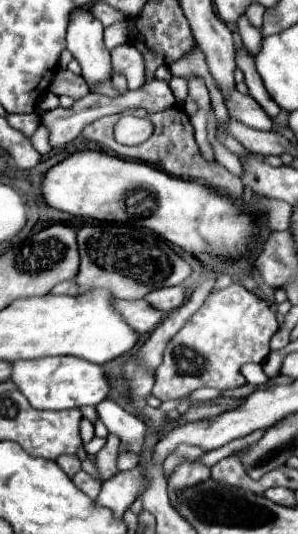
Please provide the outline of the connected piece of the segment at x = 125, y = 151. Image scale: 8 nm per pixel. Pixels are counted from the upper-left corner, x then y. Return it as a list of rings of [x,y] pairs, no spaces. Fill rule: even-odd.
[[[169,107],[169,109],[165,109],[165,111],[161,111],[161,113],[153,113],[153,115],[149,115],[149,113],[147,113],[147,111],[143,111],[143,109],[125,109],[125,111],[123,111],[123,113],[119,113],[119,115],[107,115],[107,117],[101,117],[101,119],[97,119],[97,121],[93,121],[91,125],[87,125],[87,127],[83,129],[83,137],[85,137],[85,139],[89,139],[89,141],[95,141],[95,143],[101,143],[105,149],[113,151],[113,153],[115,153],[115,155],[119,155],[119,157],[145,161],[145,163],[149,163],[149,165],[155,165],[155,167],[163,169],[165,173],[169,173],[169,175],[173,175],[173,177],[181,177],[181,179],[189,179],[189,181],[203,183],[203,185],[207,185],[207,187],[215,189],[215,191],[225,193],[227,197],[231,197],[231,199],[235,199],[235,201],[239,201],[239,199],[241,199],[241,193],[243,193],[243,183],[241,183],[241,179],[239,179],[239,177],[235,177],[235,175],[231,175],[231,173],[229,173],[223,165],[219,165],[219,163],[207,163],[207,161],[203,161],[203,157],[199,155],[197,143],[195,143],[195,139],[193,139],[193,127],[191,127],[191,123],[189,123],[189,117],[187,117],[187,113],[185,113],[183,109],[179,109],[179,107]],[[121,115],[149,117],[149,119],[153,121],[153,125],[155,125],[153,135],[151,135],[145,143],[135,145],[135,147],[127,147],[127,145],[117,143],[117,141],[113,139],[113,125],[117,123],[117,119],[119,119]]]

